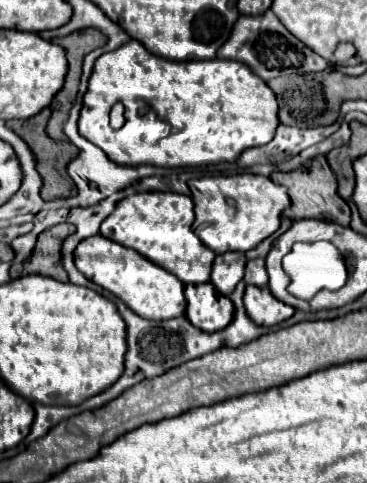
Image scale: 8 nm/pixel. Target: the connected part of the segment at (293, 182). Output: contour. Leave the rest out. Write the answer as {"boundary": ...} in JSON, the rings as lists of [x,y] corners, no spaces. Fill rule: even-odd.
{"boundary":[[[314,160],[314,168],[298,168],[294,172],[272,172],[272,182],[278,182],[282,186],[288,188],[290,194],[290,208],[284,210],[282,214],[290,220],[300,220],[300,218],[320,218],[320,220],[328,220],[328,222],[336,222],[342,226],[350,224],[350,206],[338,196],[336,192],[336,176],[330,170],[328,162],[322,160]]]}

